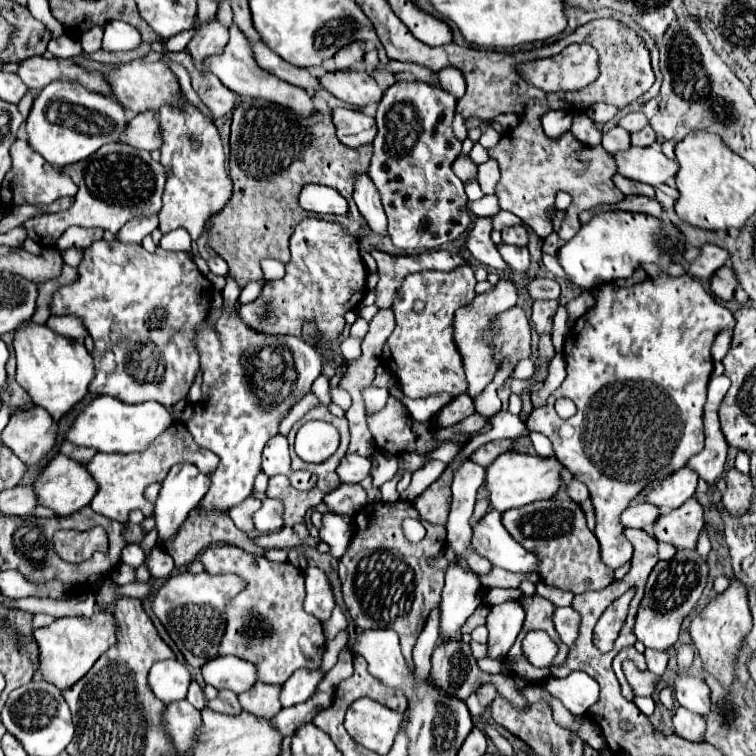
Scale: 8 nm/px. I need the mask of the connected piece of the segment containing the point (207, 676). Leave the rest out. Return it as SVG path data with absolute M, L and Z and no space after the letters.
M217 655L217 659L207 661L201 667L205 683L215 689L229 689L233 693L247 691L257 681L257 671L249 661L231 655Z

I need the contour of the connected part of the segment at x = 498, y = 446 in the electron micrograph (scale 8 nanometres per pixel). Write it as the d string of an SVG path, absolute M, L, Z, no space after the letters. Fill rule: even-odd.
M507 439L507 441L493 441L493 443L487 443L487 445L479 447L469 459L479 463L479 465L483 465L483 467L487 467L497 455L513 449L513 445L515 445L515 441L511 441L511 439Z

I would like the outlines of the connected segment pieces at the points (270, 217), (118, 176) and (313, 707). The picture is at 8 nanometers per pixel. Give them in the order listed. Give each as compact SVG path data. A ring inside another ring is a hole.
M251 97L241 99L233 109L231 123L229 175L233 179L233 197L211 217L211 227L207 231L209 247L229 265L227 275L243 289L249 281L263 279L259 267L261 259L271 257L281 263L289 261L289 239L293 229L313 215L297 203L297 195L305 183L335 187L349 201L347 215L319 215L321 219L341 223L358 242L369 235L367 222L351 193L355 173L367 171L371 155L371 143L353 149L337 139L331 113L317 111L313 117L301 119L281 105Z
M125 143L103 145L93 157L67 165L61 173L69 175L79 187L73 205L67 211L51 215L35 215L23 223L27 237L39 243L41 247L55 247L57 239L71 225L81 227L103 227L117 233L133 217L157 213L161 209L161 193L165 185L163 167L151 159L147 151L135 149Z
M317 693L311 699L307 699L305 703L293 705L289 709L281 709L275 717L269 719L269 723L273 725L273 729L277 729L283 737L291 735L297 727L301 727L303 723L309 723L319 707L329 707L331 705L331 695L329 693Z

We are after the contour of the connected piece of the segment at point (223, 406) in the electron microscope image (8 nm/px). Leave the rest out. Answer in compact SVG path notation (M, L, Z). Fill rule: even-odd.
M237 313L221 315L215 325L207 321L197 327L197 349L201 355L203 367L203 397L195 403L195 415L185 425L187 431L193 435L195 443L213 451L219 457L219 465L213 473L209 473L211 487L207 497L201 499L201 509L205 511L227 511L233 505L241 503L253 493L253 479L261 471L261 451L265 443L277 435L277 427L281 419L291 411L291 407L303 397L313 381L321 375L323 369L323 355L317 347L311 347L303 339L297 337L271 337L249 329L245 323L239 321ZM263 347L283 347L289 349L293 355L293 367L297 371L297 379L293 381L293 391L287 395L285 401L263 407L257 395L251 391L251 379L247 375L245 365L239 359L249 349L263 349Z

